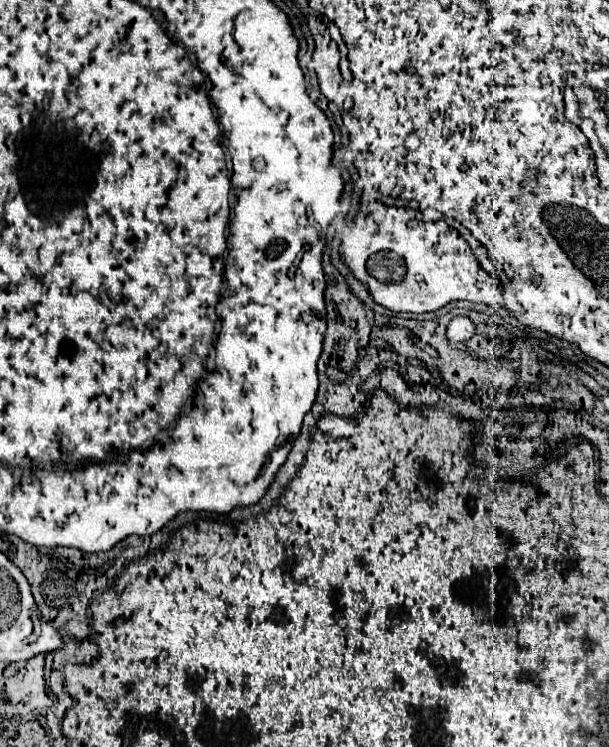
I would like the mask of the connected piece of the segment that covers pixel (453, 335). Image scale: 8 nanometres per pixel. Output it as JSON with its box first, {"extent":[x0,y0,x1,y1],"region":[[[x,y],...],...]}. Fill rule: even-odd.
{"extent":[447,317,471,343],"region":[[[453,317],[449,327],[447,327],[447,337],[453,343],[465,343],[471,337],[471,319]]]}

